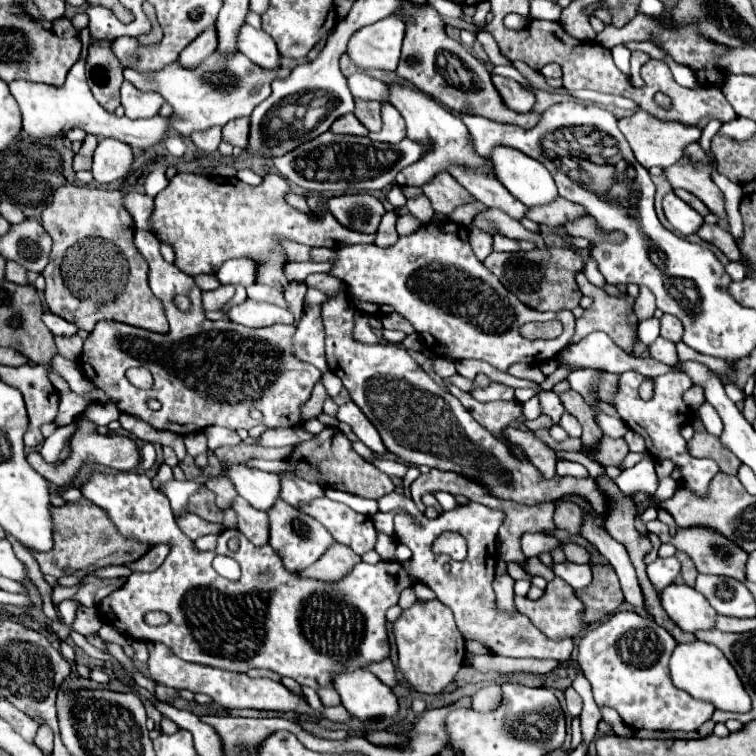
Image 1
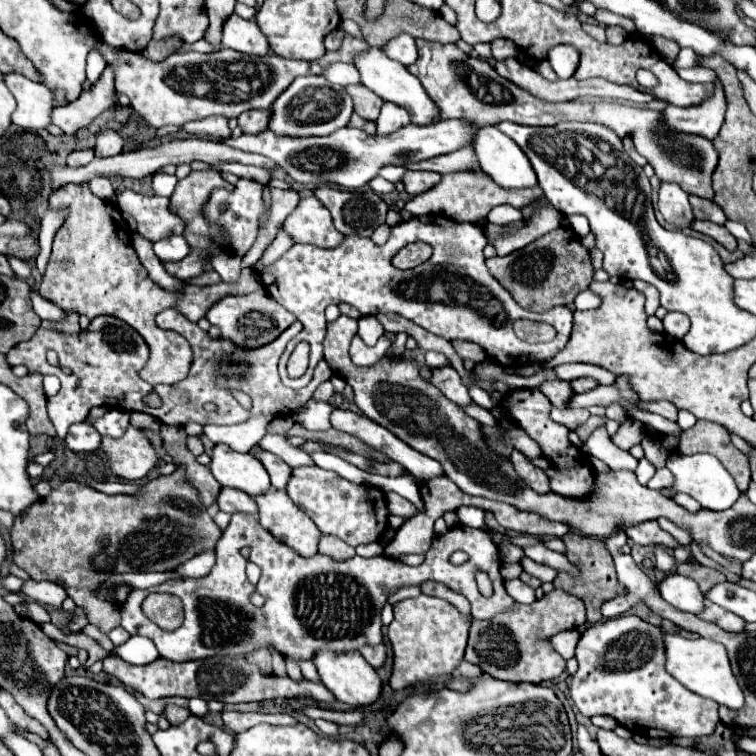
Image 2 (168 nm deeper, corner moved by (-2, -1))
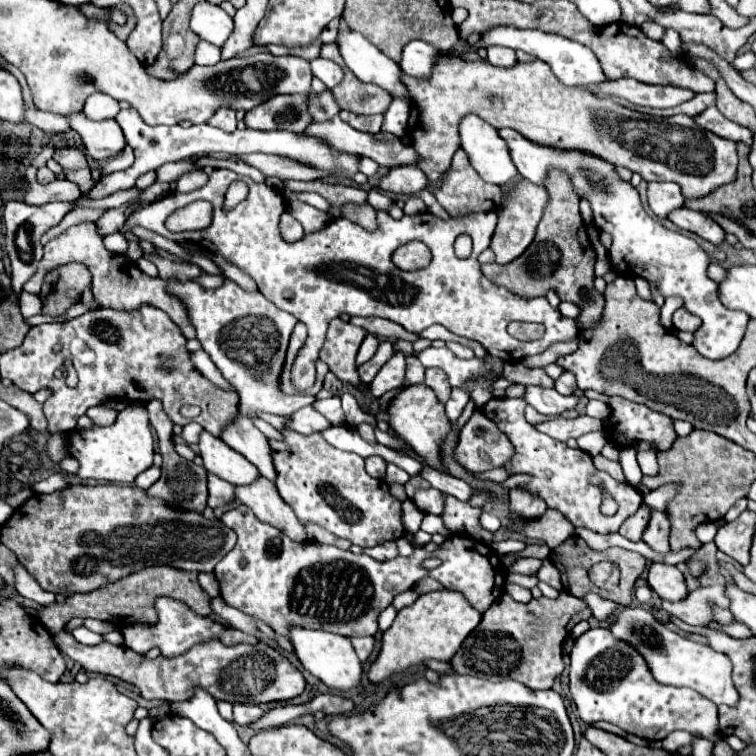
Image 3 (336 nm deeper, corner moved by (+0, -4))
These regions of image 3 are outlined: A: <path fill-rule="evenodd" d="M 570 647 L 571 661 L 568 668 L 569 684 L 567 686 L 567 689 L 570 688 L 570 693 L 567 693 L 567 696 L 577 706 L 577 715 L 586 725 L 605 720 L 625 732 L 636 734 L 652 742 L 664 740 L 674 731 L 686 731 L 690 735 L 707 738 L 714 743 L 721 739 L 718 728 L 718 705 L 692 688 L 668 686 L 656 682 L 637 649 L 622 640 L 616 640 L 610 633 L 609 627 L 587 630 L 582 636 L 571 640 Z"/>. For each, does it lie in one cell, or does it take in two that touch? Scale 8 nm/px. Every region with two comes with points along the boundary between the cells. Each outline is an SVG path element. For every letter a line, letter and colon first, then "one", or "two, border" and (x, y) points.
A: one

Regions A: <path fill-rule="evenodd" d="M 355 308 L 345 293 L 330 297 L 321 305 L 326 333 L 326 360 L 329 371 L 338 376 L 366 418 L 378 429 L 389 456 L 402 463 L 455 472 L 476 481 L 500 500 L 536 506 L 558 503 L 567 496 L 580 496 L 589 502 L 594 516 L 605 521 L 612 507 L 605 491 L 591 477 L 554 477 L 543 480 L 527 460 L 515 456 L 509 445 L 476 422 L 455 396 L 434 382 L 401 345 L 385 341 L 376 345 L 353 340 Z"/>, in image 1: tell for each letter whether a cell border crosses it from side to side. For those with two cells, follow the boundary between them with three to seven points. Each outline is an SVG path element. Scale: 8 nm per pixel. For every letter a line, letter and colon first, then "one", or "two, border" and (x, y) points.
A: one

